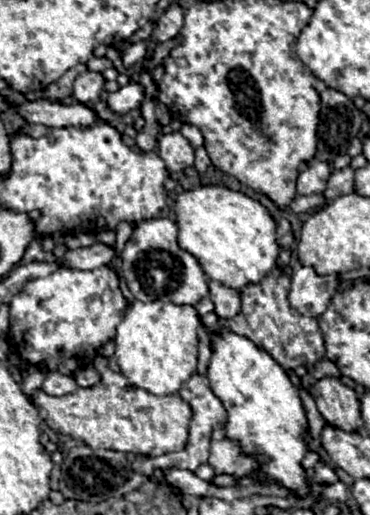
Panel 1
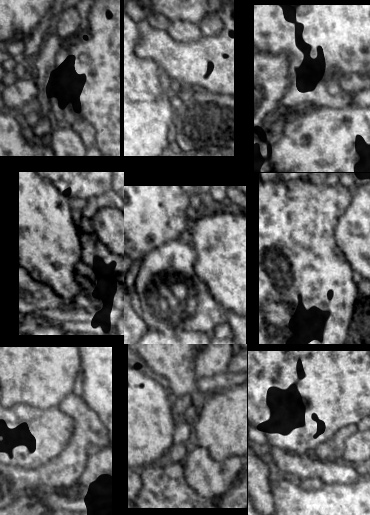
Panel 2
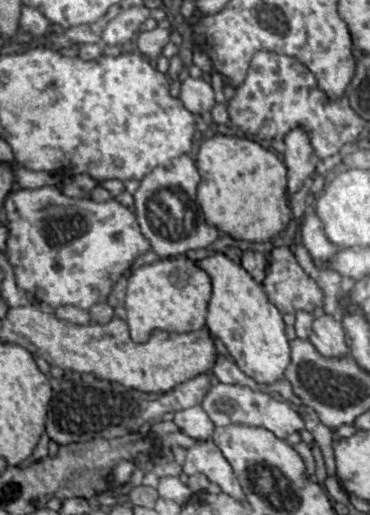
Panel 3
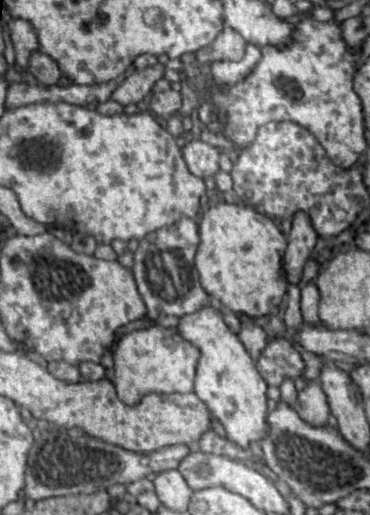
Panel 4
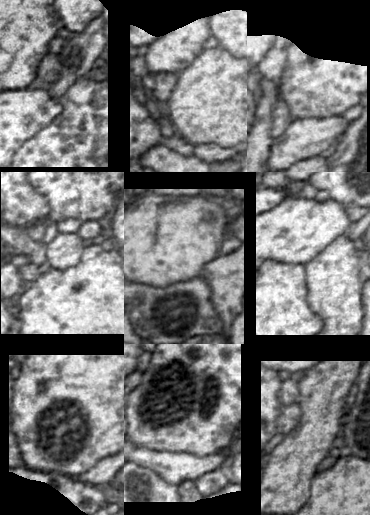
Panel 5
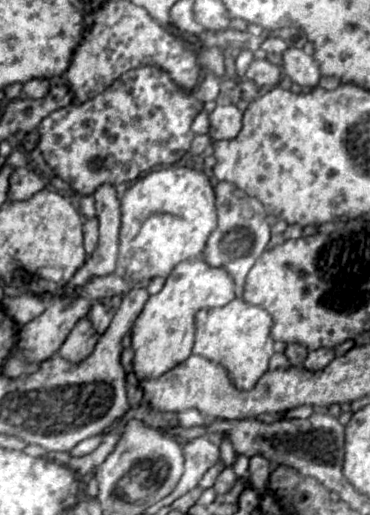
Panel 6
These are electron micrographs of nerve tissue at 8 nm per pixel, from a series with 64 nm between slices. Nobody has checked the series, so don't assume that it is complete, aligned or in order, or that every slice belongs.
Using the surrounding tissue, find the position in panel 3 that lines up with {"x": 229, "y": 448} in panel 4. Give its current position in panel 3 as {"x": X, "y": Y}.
{"x": 247, "y": 379}

